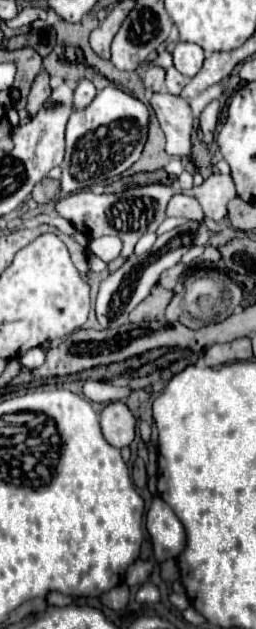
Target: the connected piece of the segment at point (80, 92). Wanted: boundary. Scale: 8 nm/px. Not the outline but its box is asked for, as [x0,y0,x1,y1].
[74,79,96,109]

